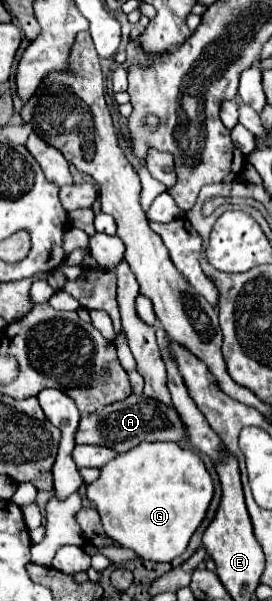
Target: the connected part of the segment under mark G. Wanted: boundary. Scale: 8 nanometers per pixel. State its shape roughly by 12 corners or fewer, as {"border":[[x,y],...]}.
{"border":[[152,442],[86,496],[104,532],[170,562],[214,484],[196,452]]}

